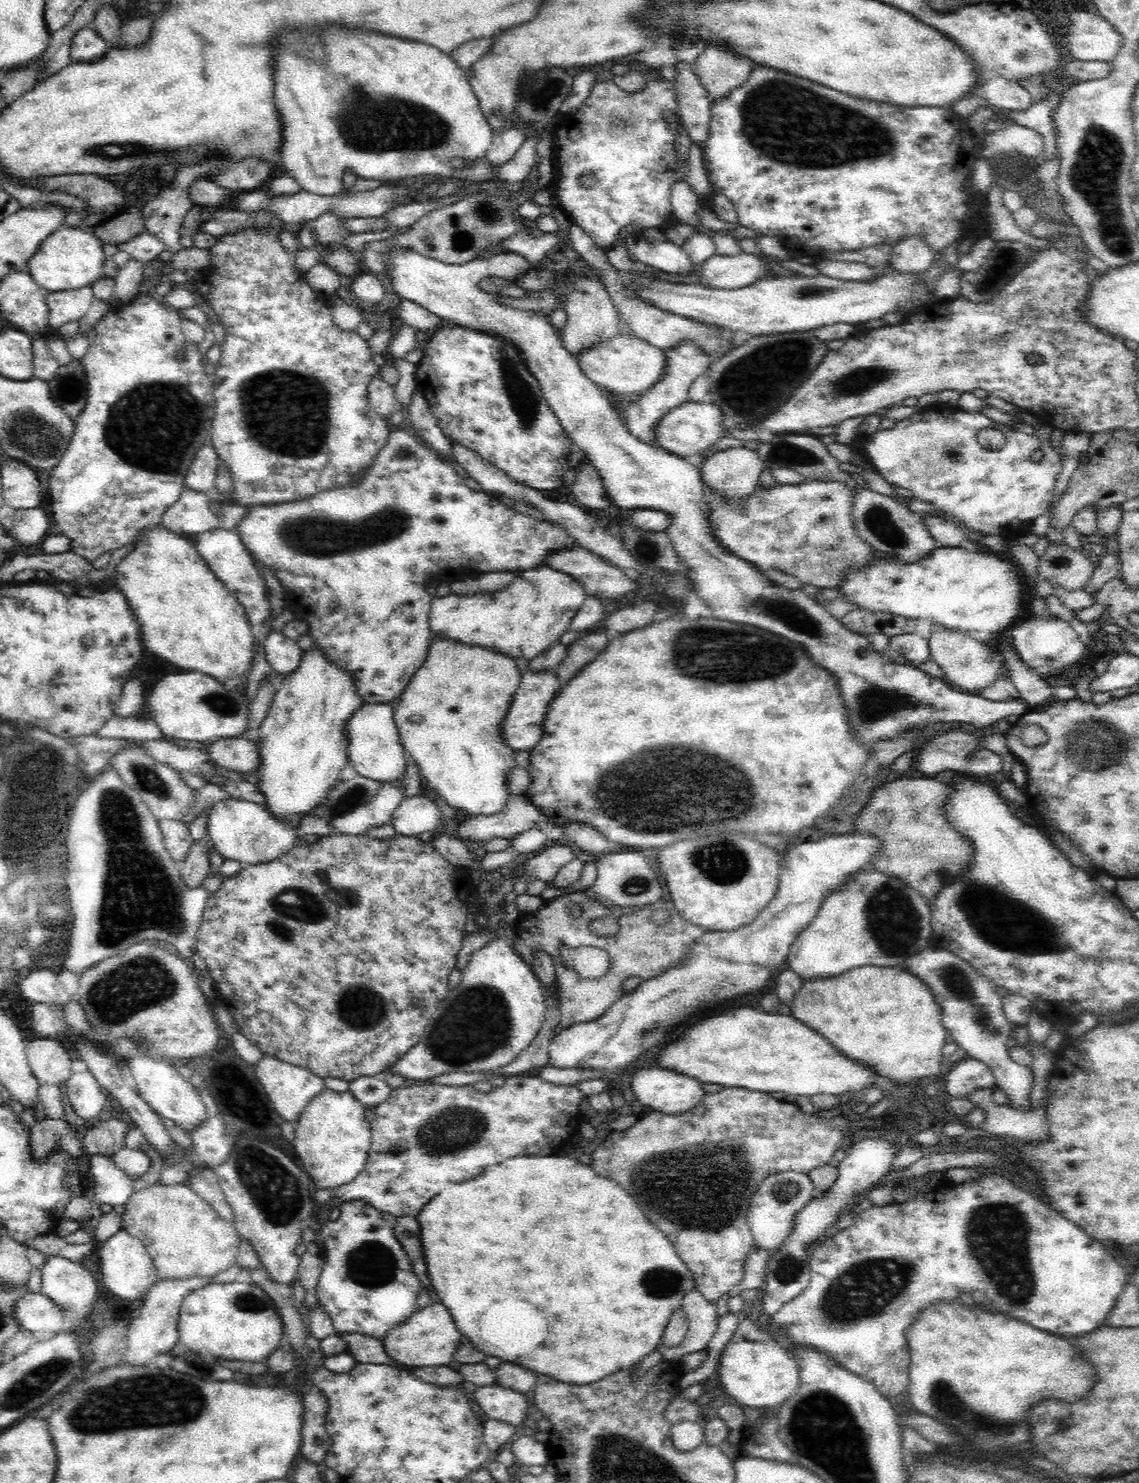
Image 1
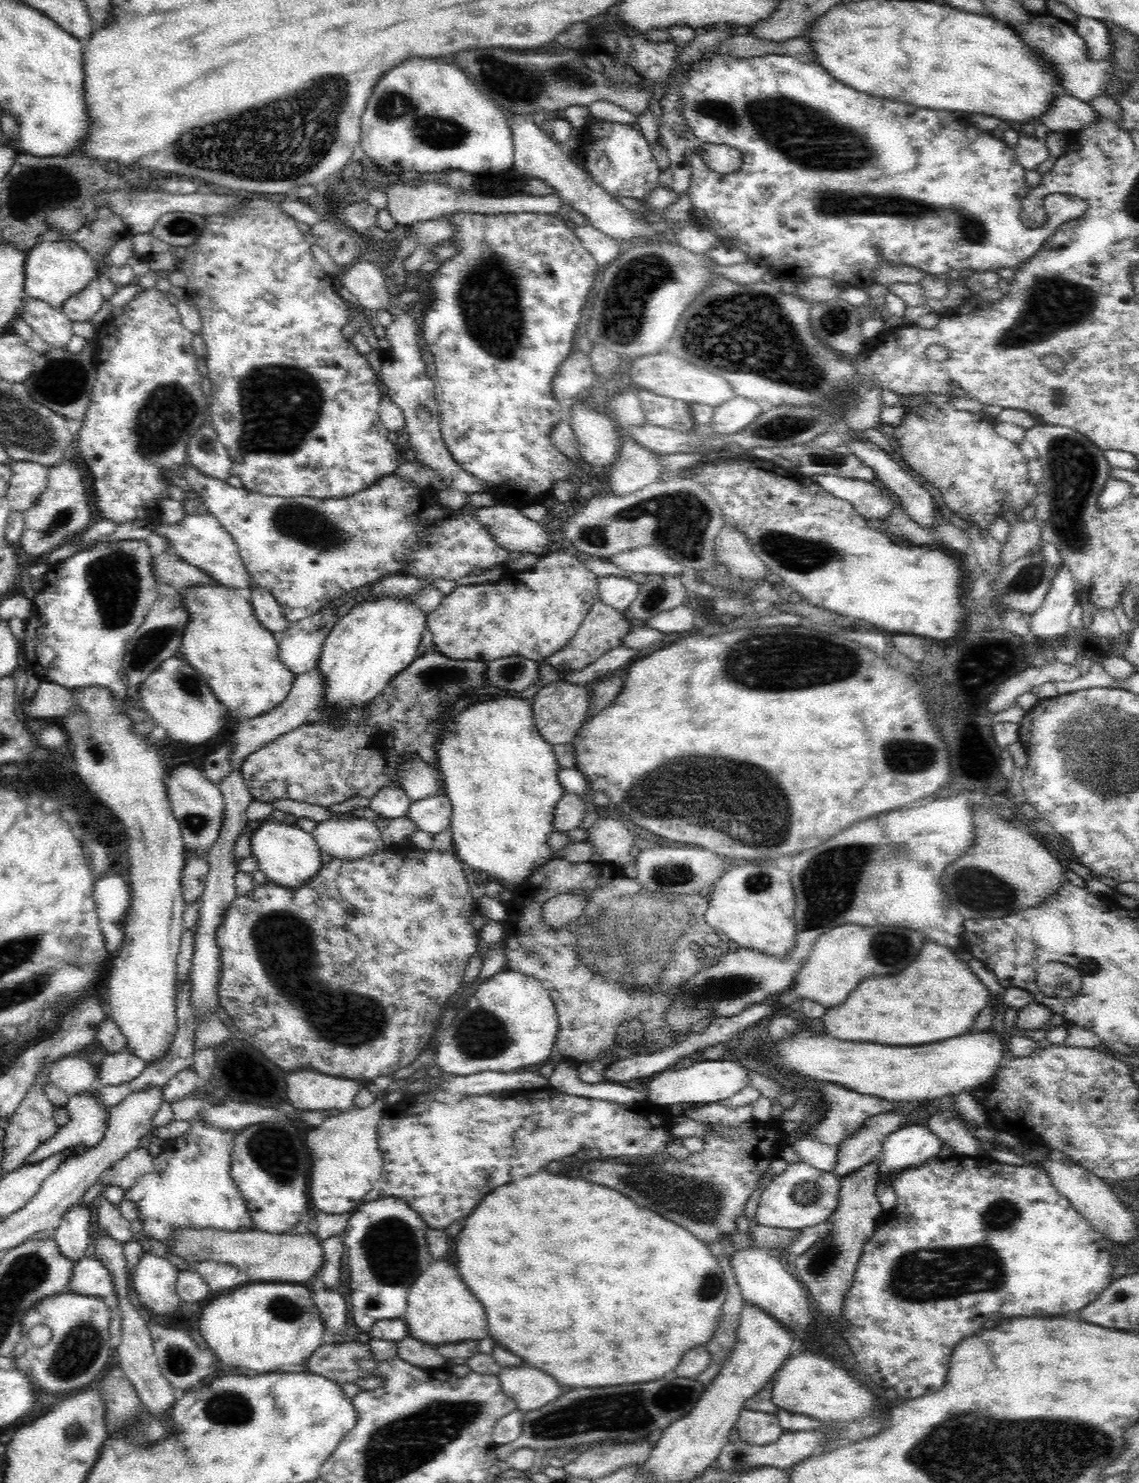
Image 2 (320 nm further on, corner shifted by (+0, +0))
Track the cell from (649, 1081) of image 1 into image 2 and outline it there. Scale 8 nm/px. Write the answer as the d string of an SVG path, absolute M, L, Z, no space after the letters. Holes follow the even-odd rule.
M710 1060L694 1063L688 1068L669 1070L664 1074L659 1074L650 1080L648 1085L647 1100L652 1104L669 1107L671 1104L698 1105L709 1102L719 1102L725 1098L730 1098L742 1088L750 1085L749 1072L740 1063L734 1060Z

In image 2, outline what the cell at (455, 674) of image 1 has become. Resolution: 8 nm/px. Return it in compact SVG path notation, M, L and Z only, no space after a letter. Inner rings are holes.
M519 694L498 695L496 700L474 703L452 717L452 723L454 730L440 732L436 740L438 762L434 767L441 776L441 793L452 804L450 830L455 856L473 870L508 884L514 893L518 887L527 885L530 876L553 858L547 835L555 832L555 811L565 794L558 781L560 765L556 753L534 723L532 700L522 699Z

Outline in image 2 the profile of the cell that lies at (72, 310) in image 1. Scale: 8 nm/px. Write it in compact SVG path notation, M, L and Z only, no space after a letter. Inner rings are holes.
M94 279L78 294L71 296L61 309L63 314L66 314L74 323L90 323L93 316L100 310L102 302L104 302L104 296L100 290L100 284L97 279Z

